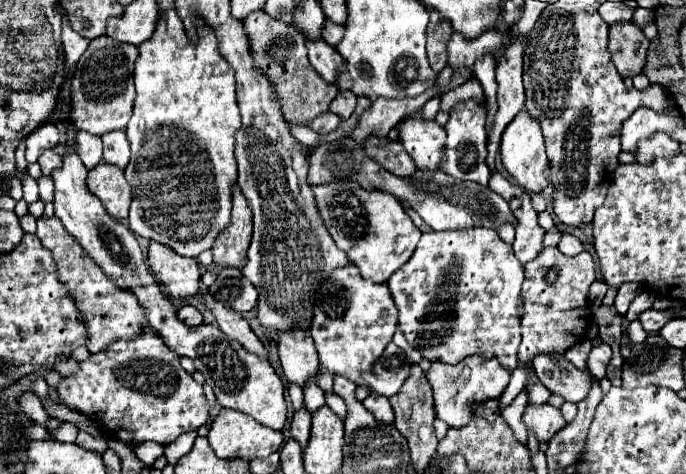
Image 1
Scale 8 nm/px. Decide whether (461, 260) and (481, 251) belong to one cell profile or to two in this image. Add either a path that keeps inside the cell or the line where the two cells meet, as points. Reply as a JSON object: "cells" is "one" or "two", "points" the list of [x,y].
{"cells":"one","points":[[471,252]]}

